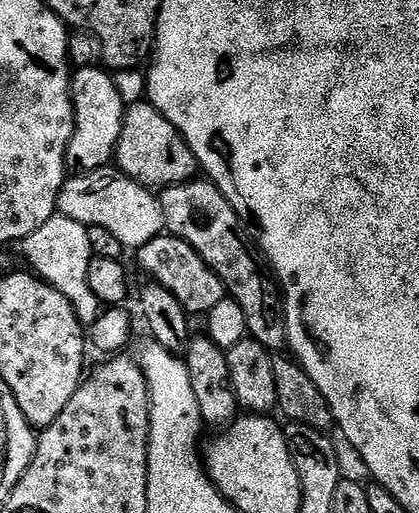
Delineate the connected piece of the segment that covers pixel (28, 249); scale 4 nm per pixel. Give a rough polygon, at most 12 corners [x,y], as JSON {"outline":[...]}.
{"outline":[[56,213],[21,243],[32,271],[90,328],[89,232]]}

